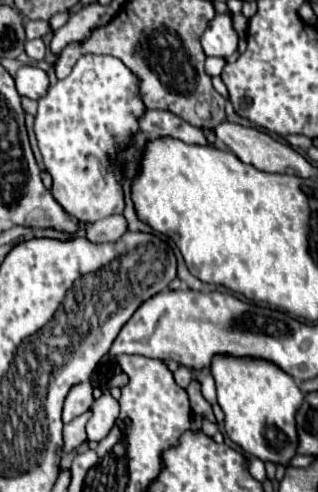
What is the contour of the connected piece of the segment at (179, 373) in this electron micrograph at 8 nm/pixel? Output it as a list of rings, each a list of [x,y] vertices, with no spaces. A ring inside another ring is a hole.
[[[179,367],[179,369],[173,373],[173,377],[175,377],[175,383],[185,389],[185,387],[191,383],[193,373],[191,373],[191,369],[187,369],[187,367]]]

